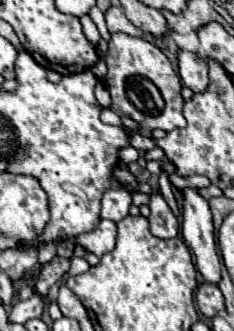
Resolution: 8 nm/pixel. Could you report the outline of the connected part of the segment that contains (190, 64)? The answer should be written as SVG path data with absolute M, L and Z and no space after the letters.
M178 50L178 72L182 82L194 92L204 92L208 86L208 64L190 50Z

